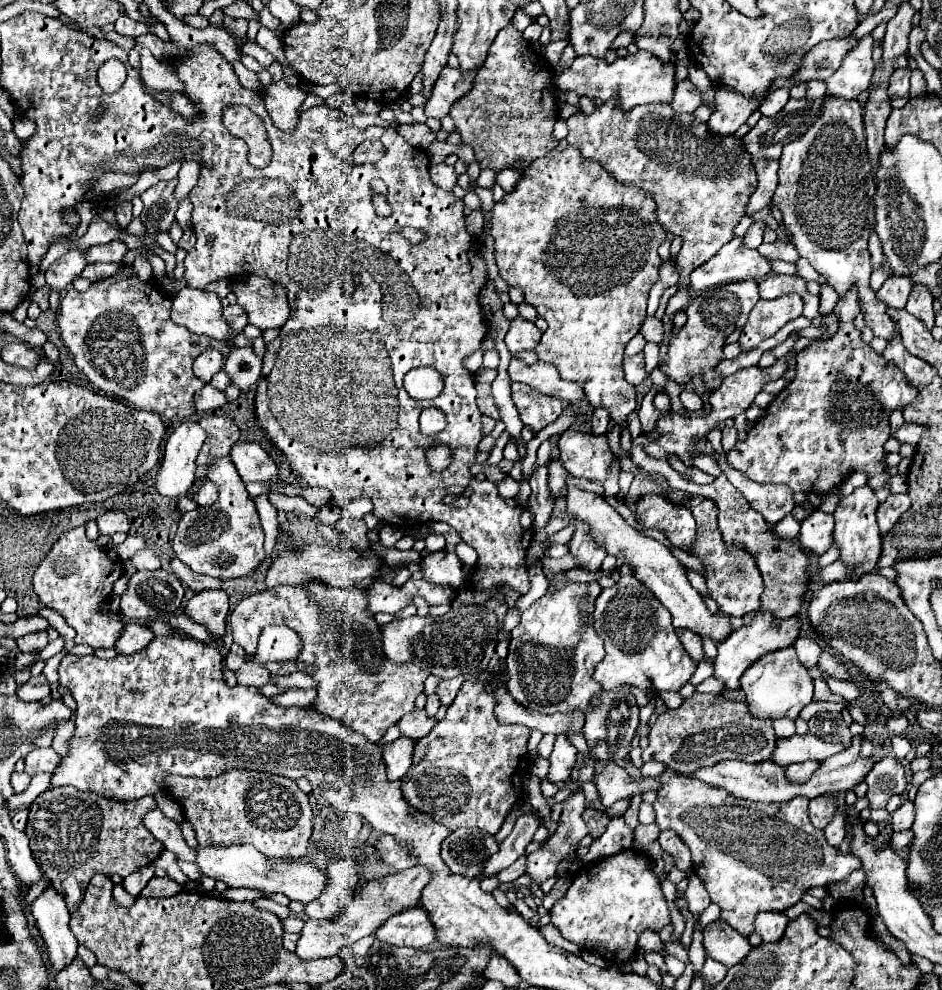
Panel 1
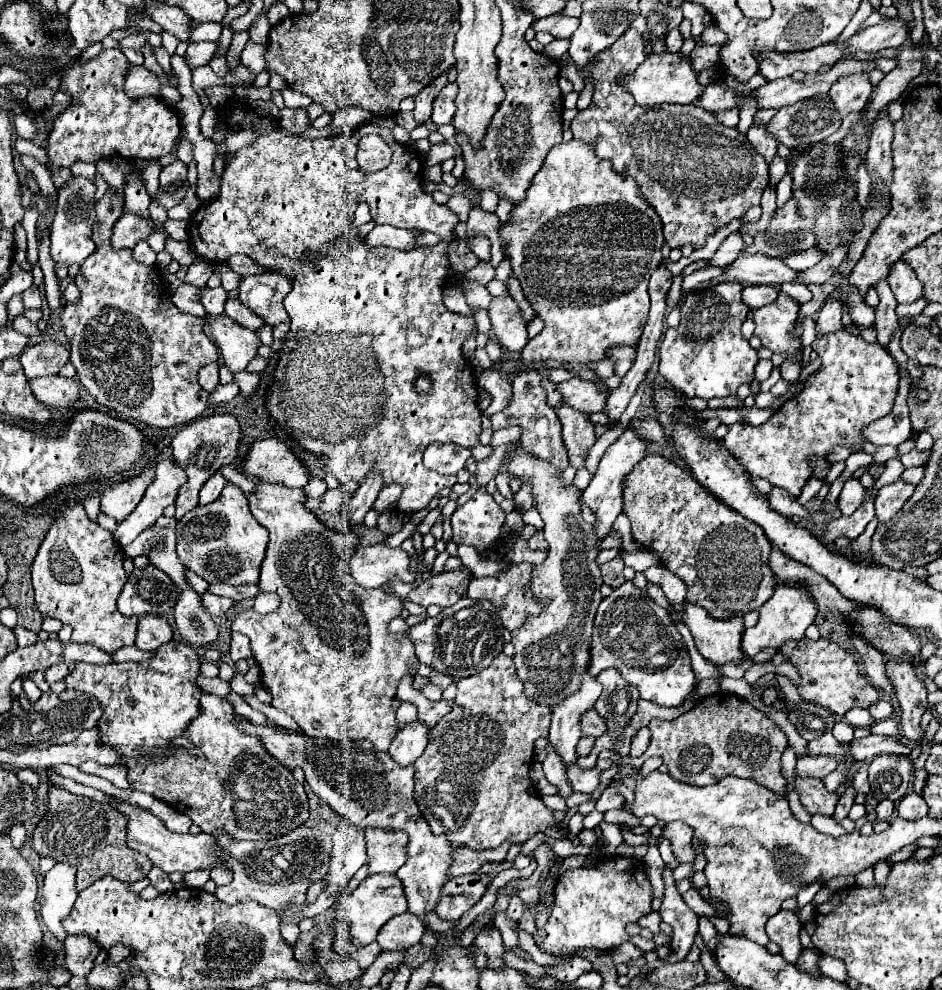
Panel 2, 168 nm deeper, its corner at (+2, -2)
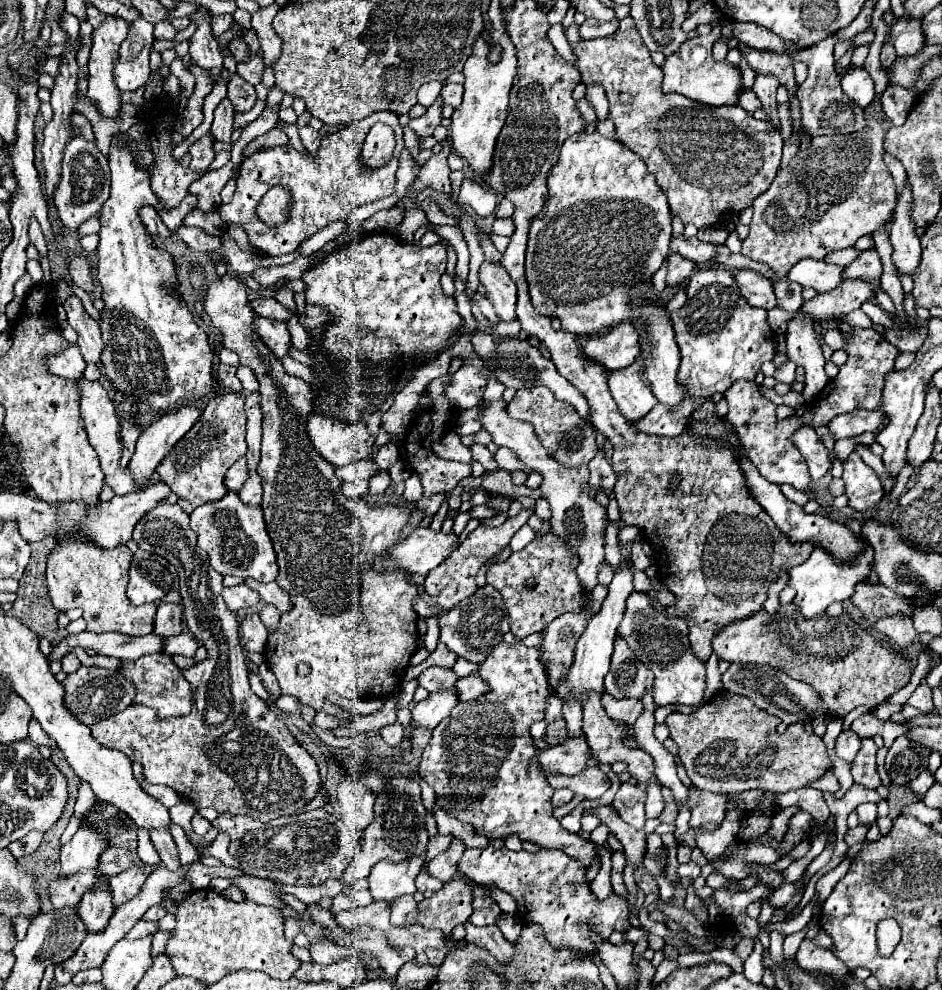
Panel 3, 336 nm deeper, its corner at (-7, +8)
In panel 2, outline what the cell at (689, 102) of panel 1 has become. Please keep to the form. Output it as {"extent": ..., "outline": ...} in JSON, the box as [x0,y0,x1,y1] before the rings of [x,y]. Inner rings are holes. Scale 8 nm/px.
{"extent":[696,83,738,111],"outline":[[[710,83],[702,89],[702,95],[696,99],[696,105],[706,111],[720,111],[720,109],[732,109],[738,105],[738,97],[730,91],[720,87],[718,83]]]}

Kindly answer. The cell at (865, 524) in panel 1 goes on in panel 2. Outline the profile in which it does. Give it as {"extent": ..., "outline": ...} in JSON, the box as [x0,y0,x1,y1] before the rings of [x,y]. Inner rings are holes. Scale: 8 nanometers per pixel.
{"extent":[838,479,866,515],"outline":[[[848,479],[838,497],[838,509],[842,511],[842,515],[852,515],[864,503],[864,495],[866,495],[866,489],[860,485],[860,481]]]}

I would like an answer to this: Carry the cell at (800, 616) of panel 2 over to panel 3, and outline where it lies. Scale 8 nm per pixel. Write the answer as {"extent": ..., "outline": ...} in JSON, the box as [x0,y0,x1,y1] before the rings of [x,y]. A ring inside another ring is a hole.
{"extent":[787,533,873,619],"outline":[[[863,533],[859,535],[859,541],[863,543],[863,551],[857,555],[855,563],[841,563],[831,553],[827,553],[823,547],[815,547],[811,557],[801,567],[791,569],[791,579],[787,585],[797,591],[797,597],[793,603],[797,603],[797,607],[807,619],[825,613],[825,609],[835,601],[849,599],[855,593],[855,587],[869,577],[871,563],[873,563],[873,547]]]}

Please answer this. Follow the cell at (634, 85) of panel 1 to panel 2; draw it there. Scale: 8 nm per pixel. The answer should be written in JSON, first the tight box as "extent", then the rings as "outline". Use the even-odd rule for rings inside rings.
{"extent":[620,53,702,105],"outline":[[[648,53],[644,63],[638,65],[634,73],[626,73],[620,77],[620,85],[634,95],[638,105],[660,105],[660,103],[680,103],[688,105],[694,103],[696,97],[702,93],[702,87],[696,81],[696,73],[690,67],[690,57],[680,53]]]}

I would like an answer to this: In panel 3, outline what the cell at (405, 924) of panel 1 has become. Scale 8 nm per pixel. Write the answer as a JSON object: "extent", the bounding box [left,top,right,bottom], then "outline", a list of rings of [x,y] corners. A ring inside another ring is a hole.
{"extent":[391,895,417,925],"outline":[[[399,895],[391,907],[393,925],[415,925],[417,923],[417,901],[413,895]]]}

